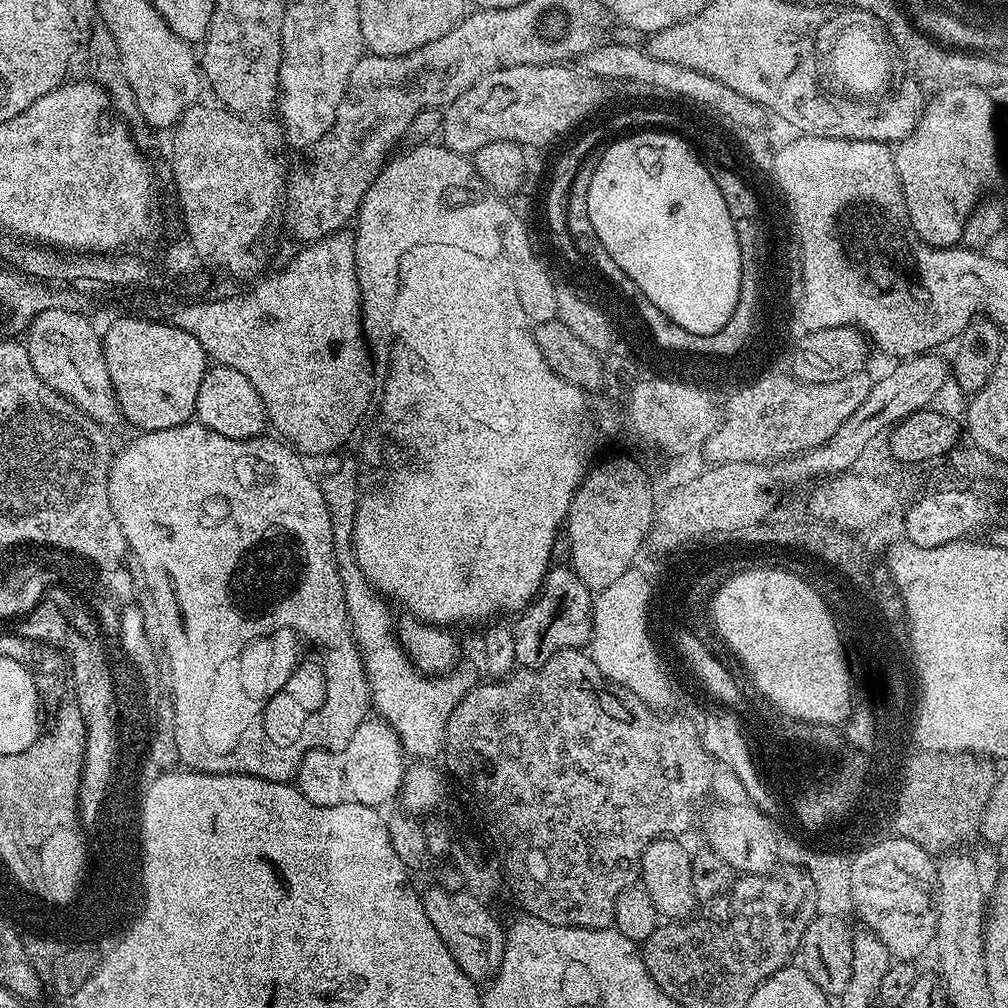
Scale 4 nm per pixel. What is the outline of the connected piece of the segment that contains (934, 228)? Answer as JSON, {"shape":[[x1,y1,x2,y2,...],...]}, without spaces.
{"shape":[[958,90,952,94,946,94,943,96,942,102,933,102,933,104,929,106,928,112,921,116,920,123,918,124,918,127,916,127,915,132,911,132,908,135,907,140,903,141,895,149,894,154,898,159,898,169,900,171,900,186,904,191,908,217,914,226,914,230,918,234,918,238,923,244,929,244,935,248,950,248,959,245,961,243,962,234,962,217,967,216,968,207,970,207,970,200,976,198,976,192,981,193,990,189,989,180,991,180,991,175,998,171,997,165,995,163,990,164,988,160,989,154,992,154,992,137,994,134,994,112,992,116,991,107,993,108,993,105,979,91,976,90]]}

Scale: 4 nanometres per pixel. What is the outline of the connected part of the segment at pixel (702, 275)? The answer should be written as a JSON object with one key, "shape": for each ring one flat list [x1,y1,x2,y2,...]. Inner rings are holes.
{"shape":[[645,135,641,138,625,140,624,144,616,144,602,162,602,167,592,179,591,201,594,209,591,211,592,225,594,234,600,232,600,237,605,240,611,252,617,251,618,240,616,232,621,232,624,237,621,238,620,244,624,248,632,248,632,258,627,259,624,263,624,269,631,273,635,280,640,280,640,285,652,295,657,303,662,306,662,311,668,316,669,320,674,323,684,325,688,331,699,333,712,333,722,330,724,320,729,320,728,312,734,307,733,303,737,300,732,289,739,284,736,280,738,277,738,262,736,256,739,254,738,234,736,233,736,221,733,220,730,210,726,210,720,200,720,193,715,190,715,185,709,182,710,177,703,173,702,170,696,169,696,162,693,158,694,153,688,152,687,146,681,144,676,138,671,136]]}

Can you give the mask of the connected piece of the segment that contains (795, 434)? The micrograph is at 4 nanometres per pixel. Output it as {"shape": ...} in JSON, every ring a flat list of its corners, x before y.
{"shape":[[867,371,855,372,850,378,842,378,833,384,807,384,790,380,764,380,764,384,756,384,756,388,748,388,748,392,740,392,740,396,730,396,726,404,720,425,702,445,702,452,716,464,762,464,777,460,788,460,799,457,801,452,817,448,825,444,832,435,866,402,866,394,870,394,874,383]]}

